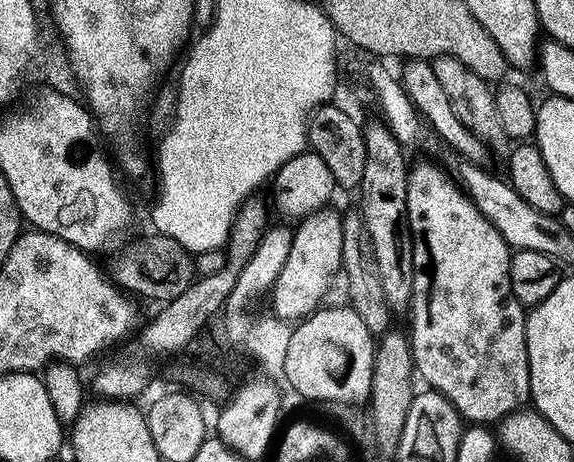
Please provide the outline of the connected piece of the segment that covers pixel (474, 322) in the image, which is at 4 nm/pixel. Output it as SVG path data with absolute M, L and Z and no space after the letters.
M419 164L407 173L407 222L411 228L413 256L413 288L409 317L411 330L409 339L414 360L414 371L418 379L424 380L426 387L433 392L440 392L459 412L464 421L475 426L491 426L503 420L510 412L520 411L523 403L531 400L531 375L527 365L527 318L524 305L511 293L509 282L509 262L512 249L503 235L479 212L473 200L450 175L448 177L435 164Z

